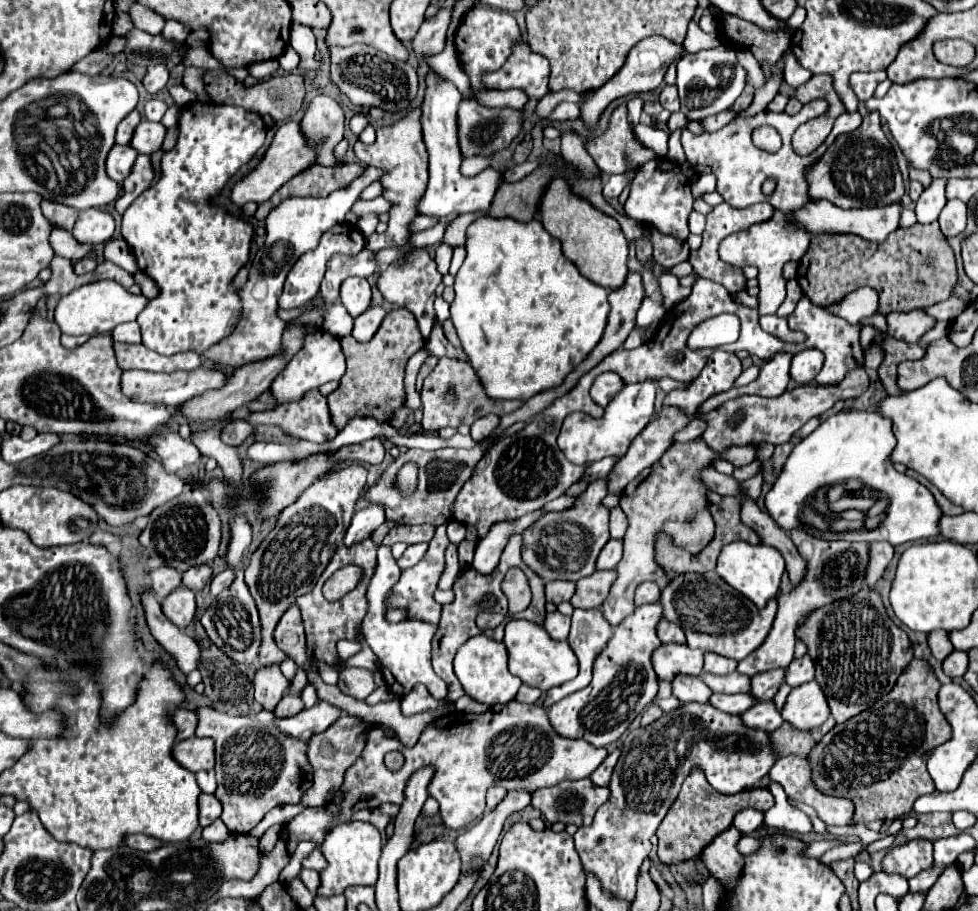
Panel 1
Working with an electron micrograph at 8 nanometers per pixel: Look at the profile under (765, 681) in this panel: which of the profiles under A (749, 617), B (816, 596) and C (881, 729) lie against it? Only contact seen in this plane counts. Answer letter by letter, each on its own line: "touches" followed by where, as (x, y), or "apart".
A: apart
B: touches (768, 670)
C: apart

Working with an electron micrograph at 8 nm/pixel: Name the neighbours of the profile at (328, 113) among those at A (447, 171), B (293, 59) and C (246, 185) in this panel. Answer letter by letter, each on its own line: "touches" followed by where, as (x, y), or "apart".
A: apart
B: apart
C: touches (304, 135)

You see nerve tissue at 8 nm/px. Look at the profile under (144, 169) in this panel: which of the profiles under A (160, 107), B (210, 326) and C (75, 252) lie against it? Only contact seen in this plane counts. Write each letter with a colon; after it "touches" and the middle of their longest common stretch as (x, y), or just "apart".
A: apart
B: touches (138, 196)
C: apart

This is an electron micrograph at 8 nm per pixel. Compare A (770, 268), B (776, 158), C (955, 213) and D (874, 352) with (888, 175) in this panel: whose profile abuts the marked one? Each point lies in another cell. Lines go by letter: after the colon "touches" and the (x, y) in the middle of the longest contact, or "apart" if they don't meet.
A: touches (855, 207)
B: touches (824, 153)
C: apart
D: apart

